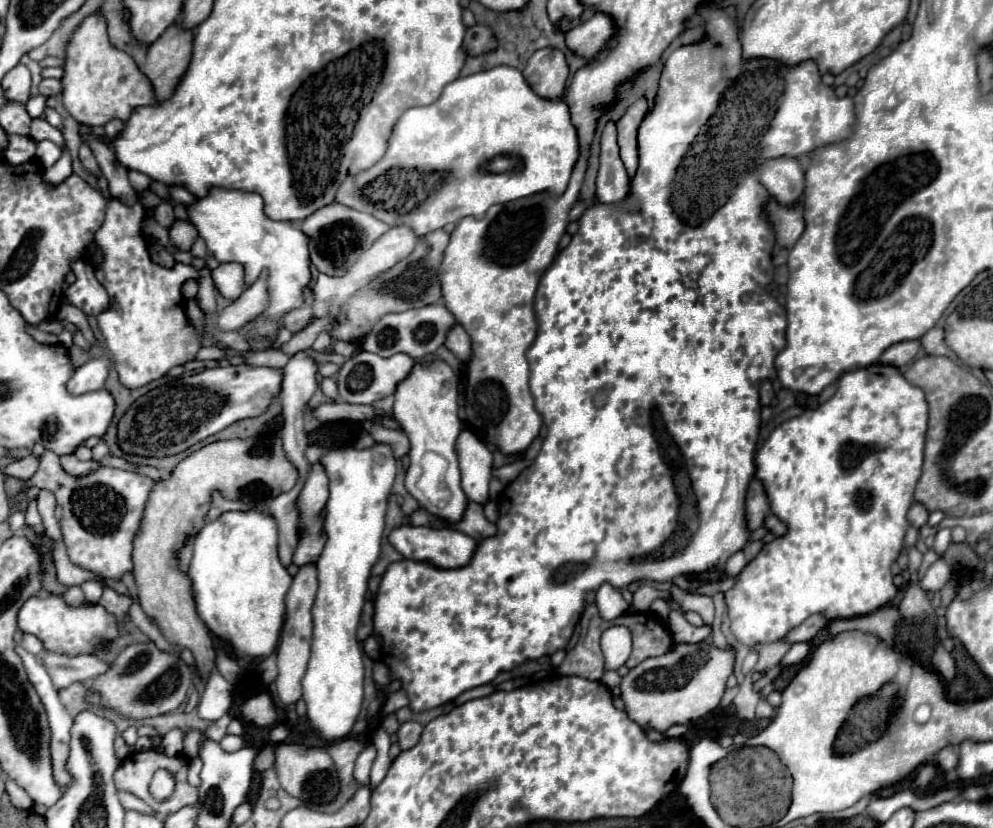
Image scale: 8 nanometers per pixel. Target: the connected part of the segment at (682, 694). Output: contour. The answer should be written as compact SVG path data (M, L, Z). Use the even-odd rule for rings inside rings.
M709 641L675 643L669 653L645 659L623 677L621 699L625 701L627 715L643 729L667 731L675 723L689 725L719 707L733 665L733 647L719 649Z

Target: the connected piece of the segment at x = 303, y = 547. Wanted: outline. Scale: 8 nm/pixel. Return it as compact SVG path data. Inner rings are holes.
M313 463L309 467L309 477L301 489L301 497L297 503L299 511L299 543L293 555L297 565L305 565L317 561L325 545L323 533L323 517L321 511L329 499L329 477L321 463Z

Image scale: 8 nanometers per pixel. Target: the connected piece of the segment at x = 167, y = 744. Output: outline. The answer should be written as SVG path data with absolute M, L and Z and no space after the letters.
M179 727L171 729L161 741L161 749L167 755L181 755L183 753L183 731Z

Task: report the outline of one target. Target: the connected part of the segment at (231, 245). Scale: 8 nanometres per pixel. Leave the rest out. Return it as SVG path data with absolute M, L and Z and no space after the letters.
M213 189L187 209L193 225L207 243L207 251L219 263L241 263L245 269L245 287L257 281L261 269L269 271L269 305L263 311L267 317L283 317L285 313L303 307L303 291L311 283L309 235L291 221L273 221L263 211L265 203L259 193Z

